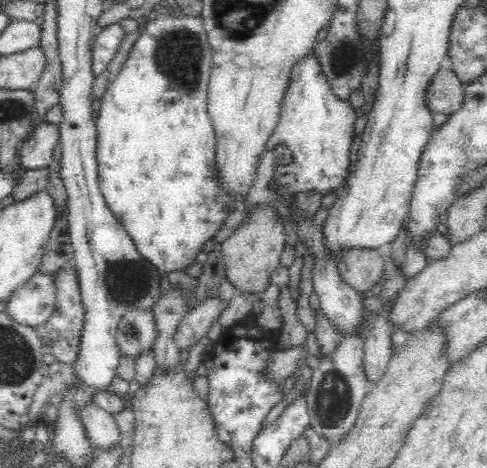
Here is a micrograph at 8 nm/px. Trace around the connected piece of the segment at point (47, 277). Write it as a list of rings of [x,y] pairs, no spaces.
[[[36,271],[7,298],[6,314],[18,324],[35,328],[46,324],[56,308],[54,274]]]

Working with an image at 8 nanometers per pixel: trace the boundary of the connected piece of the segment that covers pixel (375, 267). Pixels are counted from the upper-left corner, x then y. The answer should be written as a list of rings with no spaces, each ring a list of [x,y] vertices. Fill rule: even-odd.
[[[350,247],[337,254],[337,267],[342,279],[363,294],[382,279],[385,260],[377,249]]]

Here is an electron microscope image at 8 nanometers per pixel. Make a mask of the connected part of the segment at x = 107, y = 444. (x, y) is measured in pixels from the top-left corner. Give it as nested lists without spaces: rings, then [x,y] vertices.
[[[86,403],[78,412],[86,434],[94,448],[102,451],[119,444],[120,431],[116,426],[113,413],[102,410],[94,403]]]

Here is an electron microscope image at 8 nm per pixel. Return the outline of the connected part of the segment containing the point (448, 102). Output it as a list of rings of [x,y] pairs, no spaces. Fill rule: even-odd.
[[[446,59],[430,82],[426,105],[433,114],[452,115],[462,107],[464,94],[465,85],[456,77],[450,61]]]

